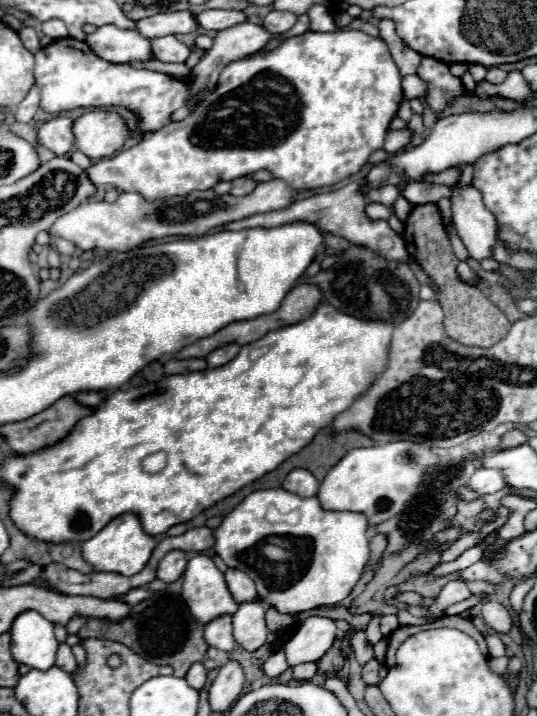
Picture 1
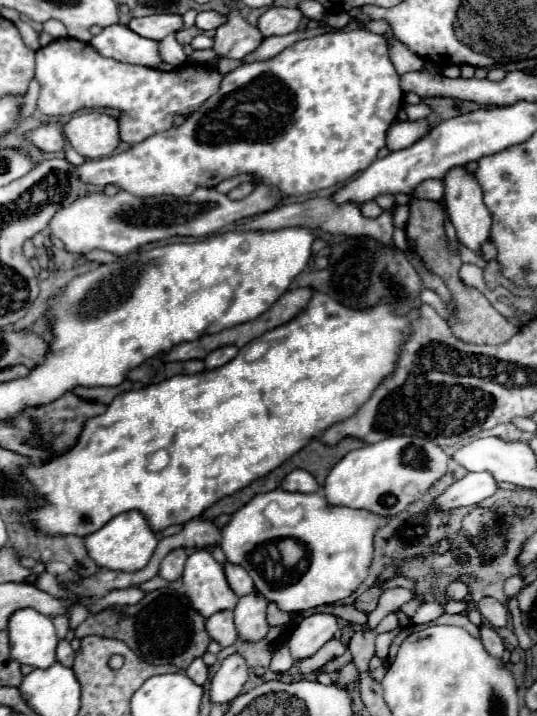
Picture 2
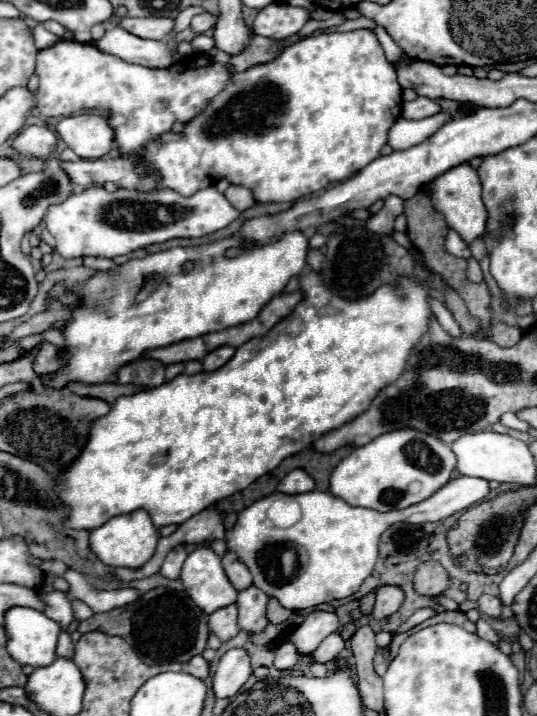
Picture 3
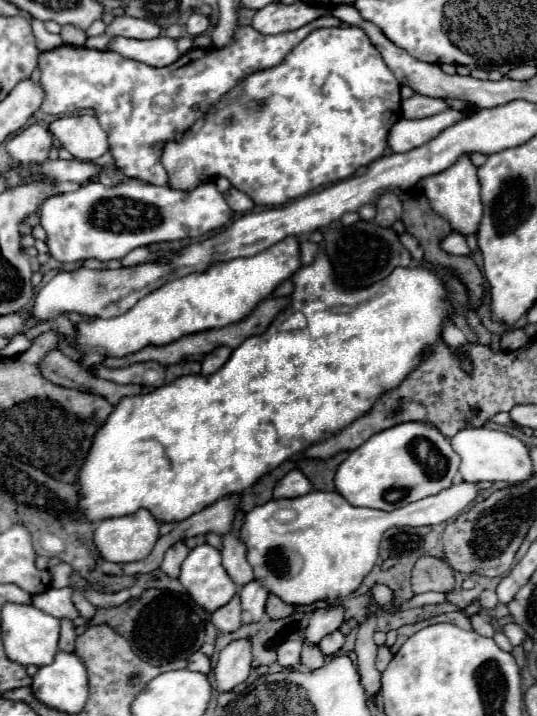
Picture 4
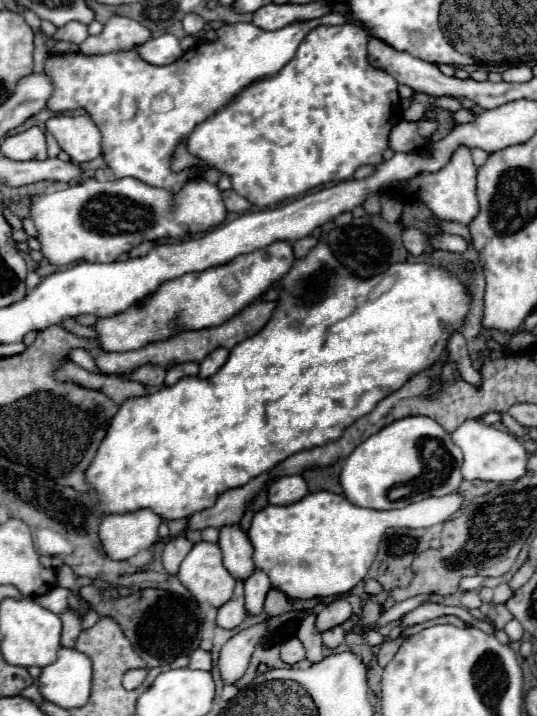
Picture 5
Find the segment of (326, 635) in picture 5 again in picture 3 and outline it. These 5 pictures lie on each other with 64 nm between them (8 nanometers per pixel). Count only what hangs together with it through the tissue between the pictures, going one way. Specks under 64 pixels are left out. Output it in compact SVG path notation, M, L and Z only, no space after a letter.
M334 632L334 634L330 634L328 638L324 638L322 640L322 644L314 650L314 660L318 660L318 662L330 662L330 660L334 660L340 652L344 650L344 640L342 640L342 636L338 634L338 632Z

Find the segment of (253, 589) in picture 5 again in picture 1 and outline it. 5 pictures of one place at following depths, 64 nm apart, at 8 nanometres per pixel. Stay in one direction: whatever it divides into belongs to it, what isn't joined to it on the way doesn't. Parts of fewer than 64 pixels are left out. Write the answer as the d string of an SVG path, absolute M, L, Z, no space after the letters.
M258 598L238 604L238 610L232 616L232 622L234 622L236 642L242 648L252 652L266 642L268 628L264 622L264 614L266 614L266 604Z

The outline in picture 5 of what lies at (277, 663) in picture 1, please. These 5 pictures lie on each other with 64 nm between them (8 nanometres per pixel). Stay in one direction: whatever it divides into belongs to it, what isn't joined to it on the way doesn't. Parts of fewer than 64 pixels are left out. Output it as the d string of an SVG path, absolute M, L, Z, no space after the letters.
M290 638L288 642L284 642L282 648L280 648L280 654L282 654L282 660L284 660L286 664L290 664L290 666L306 660L304 646L302 646L302 642L300 642L298 638Z

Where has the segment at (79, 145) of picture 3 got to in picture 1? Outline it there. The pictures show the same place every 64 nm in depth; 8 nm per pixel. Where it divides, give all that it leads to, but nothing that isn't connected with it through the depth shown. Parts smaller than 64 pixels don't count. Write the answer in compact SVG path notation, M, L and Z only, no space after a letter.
M92 110L72 124L74 146L90 160L108 158L128 140L126 122L110 110Z

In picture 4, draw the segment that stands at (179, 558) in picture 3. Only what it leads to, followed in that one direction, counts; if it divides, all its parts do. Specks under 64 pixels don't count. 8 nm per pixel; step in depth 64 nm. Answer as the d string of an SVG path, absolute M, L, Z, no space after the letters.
M176 542L174 546L170 546L170 548L166 550L166 554L164 554L162 564L160 564L162 572L168 574L170 578L178 578L180 566L182 566L184 558L188 556L188 552L190 552L190 548L188 548L184 542Z

